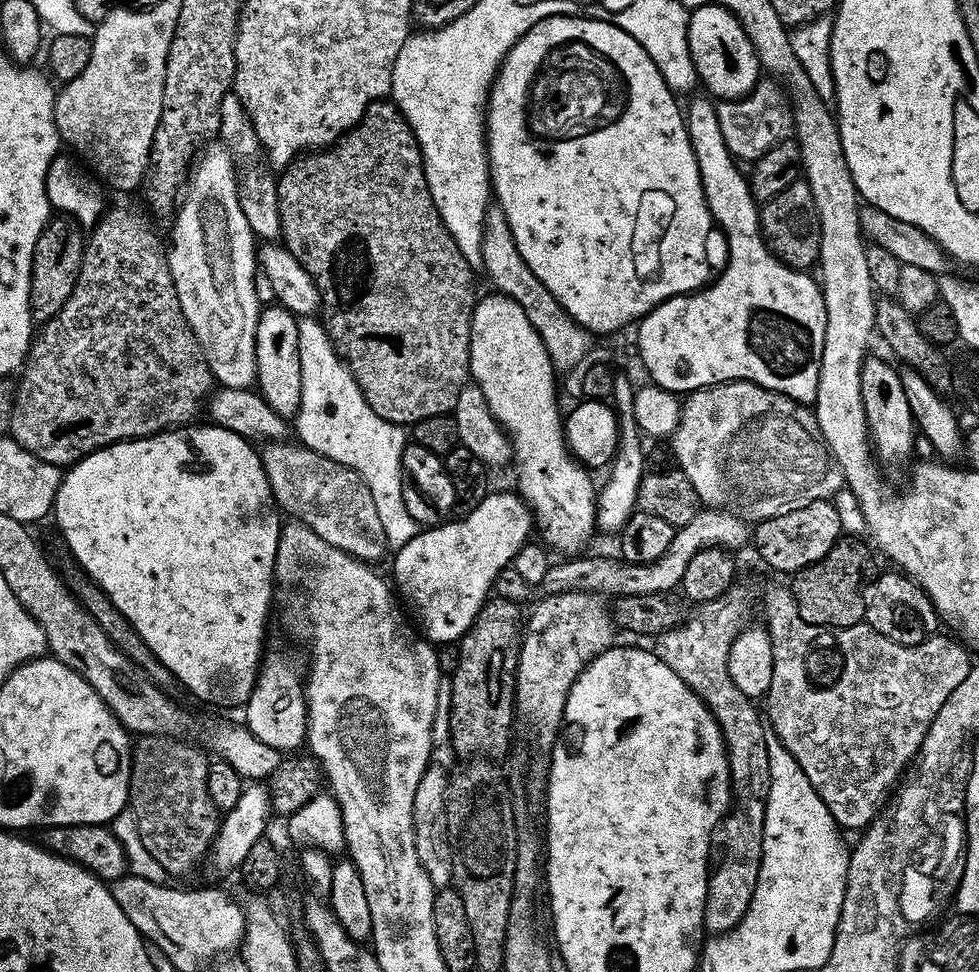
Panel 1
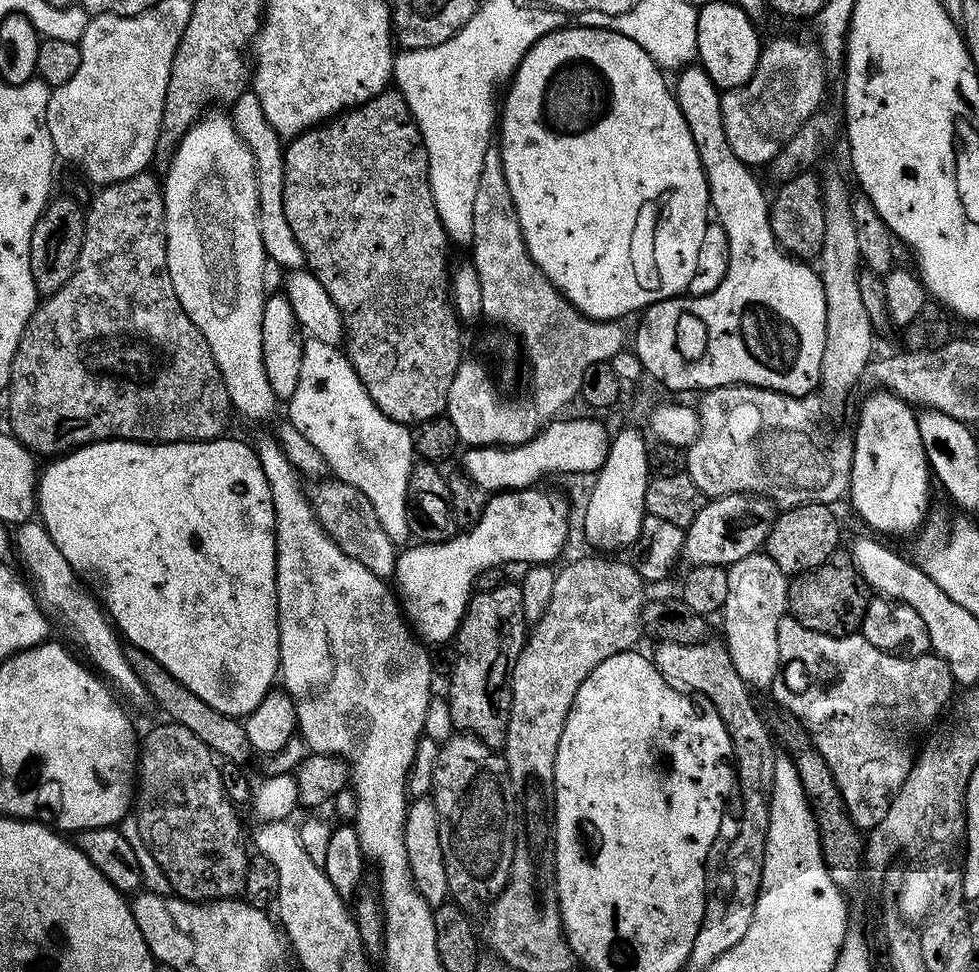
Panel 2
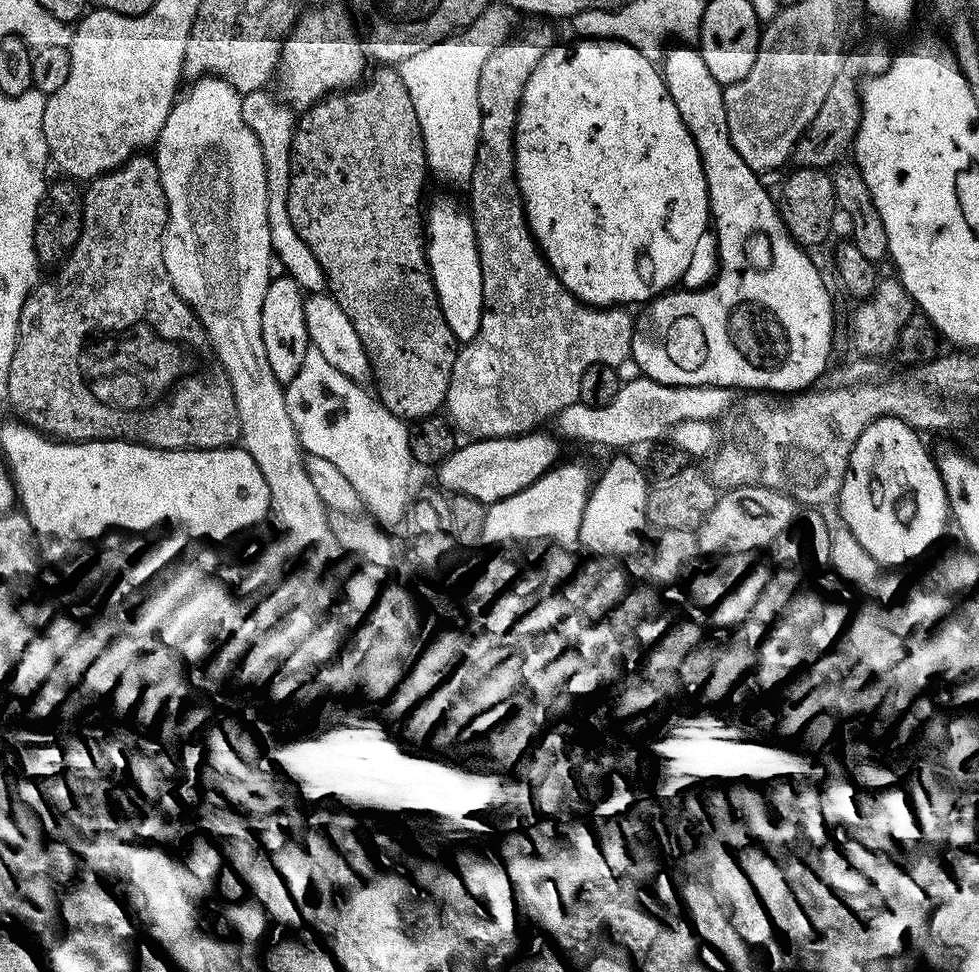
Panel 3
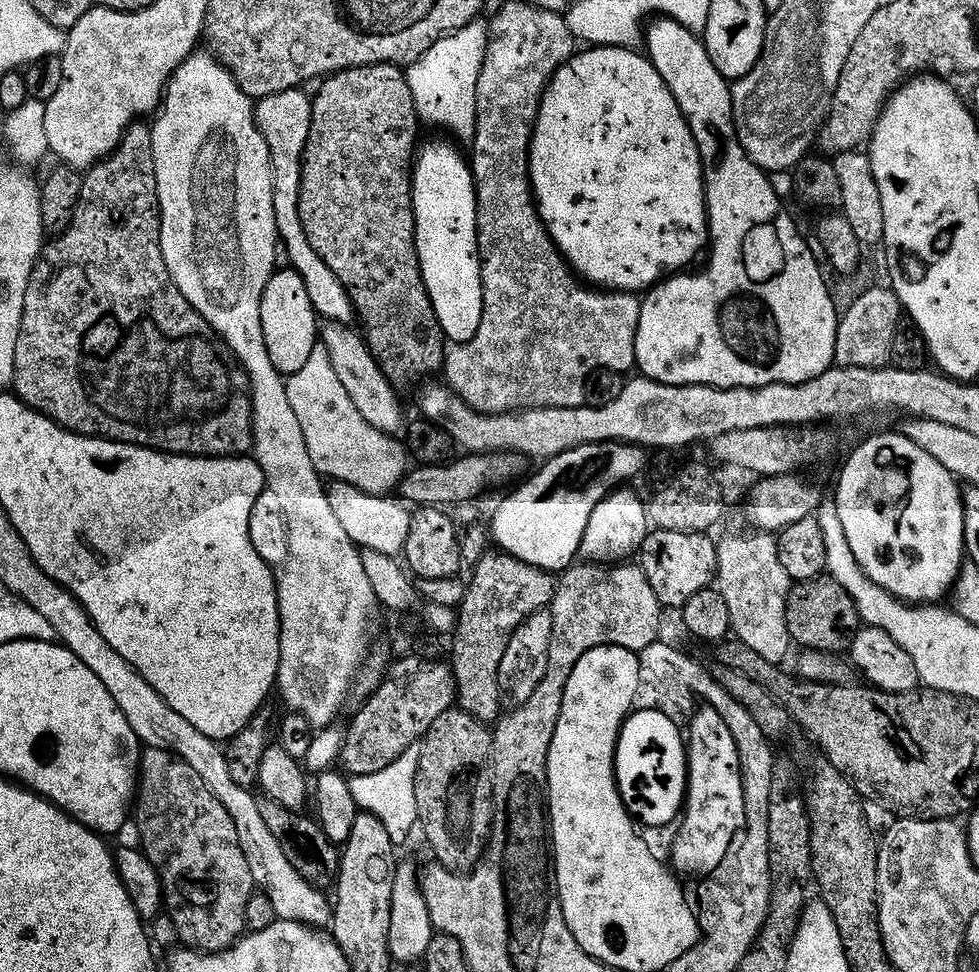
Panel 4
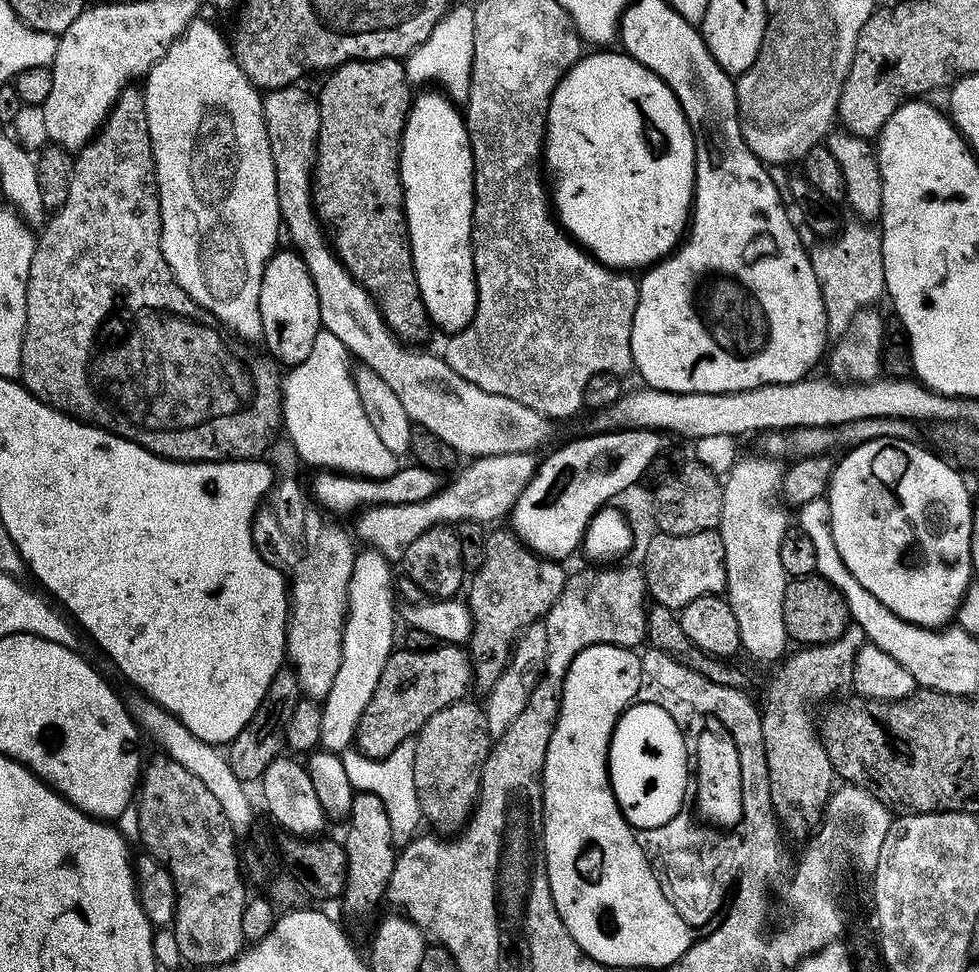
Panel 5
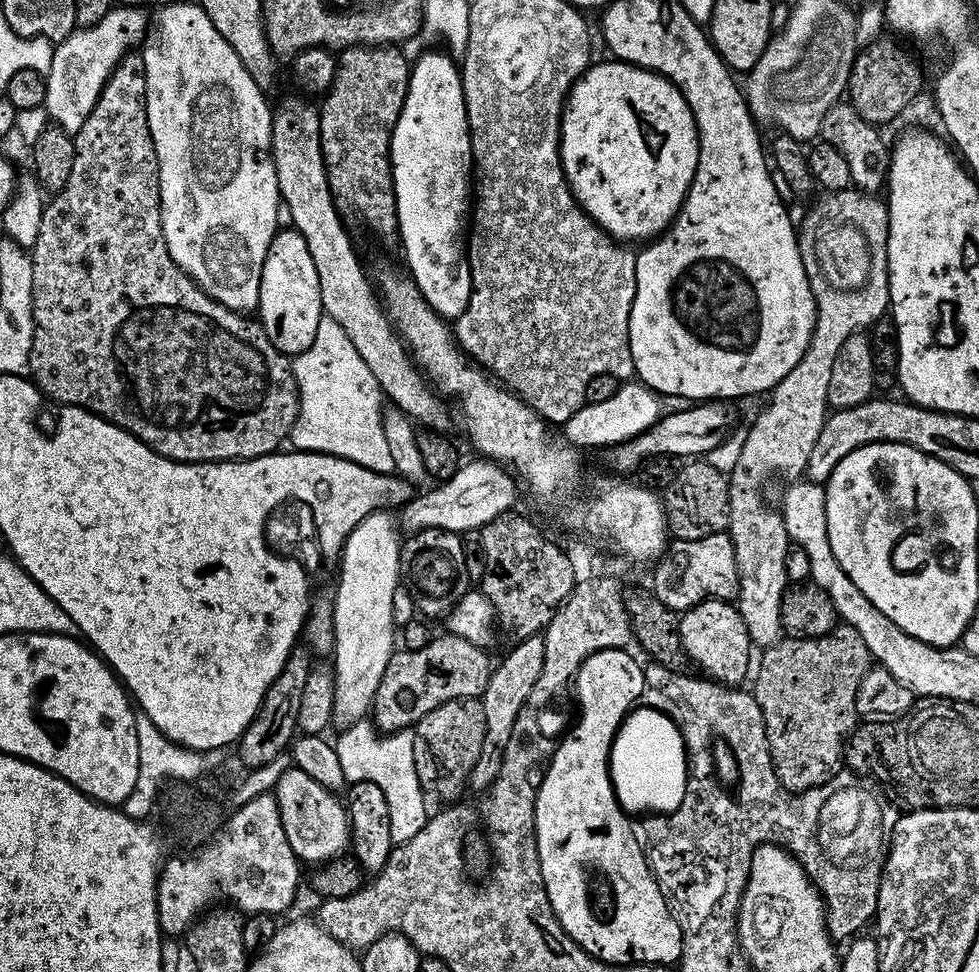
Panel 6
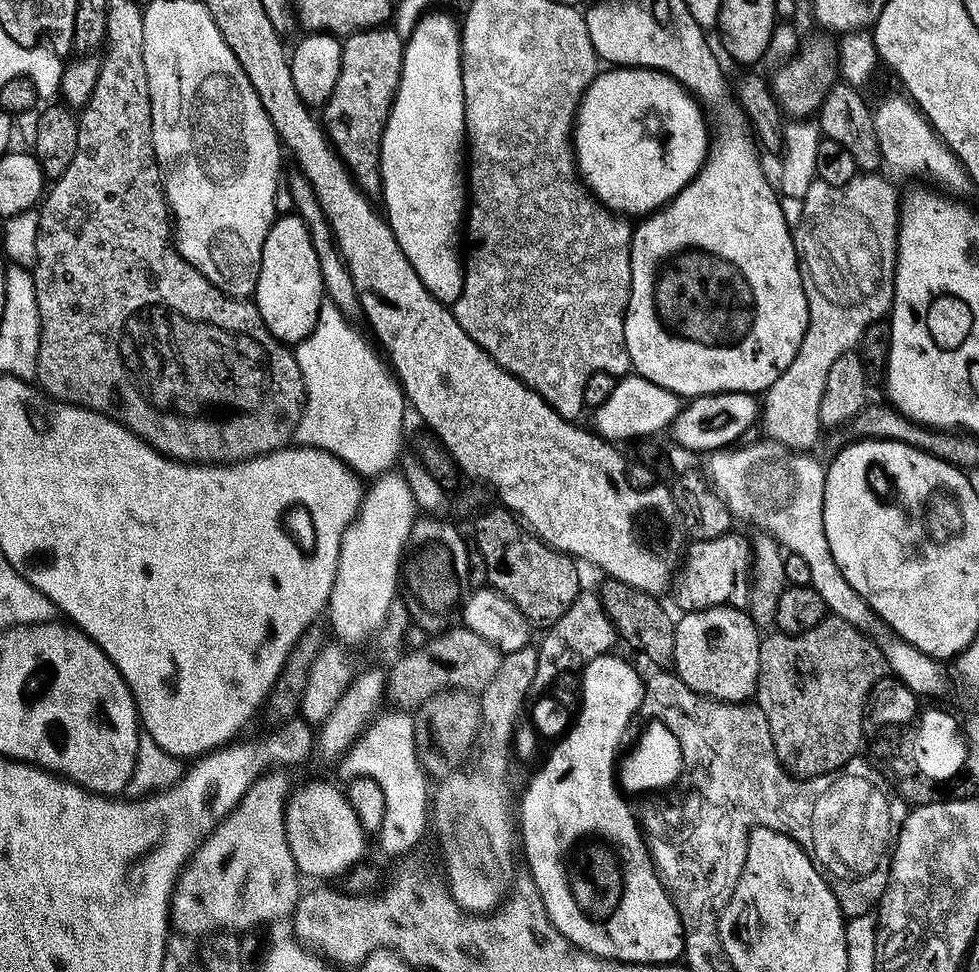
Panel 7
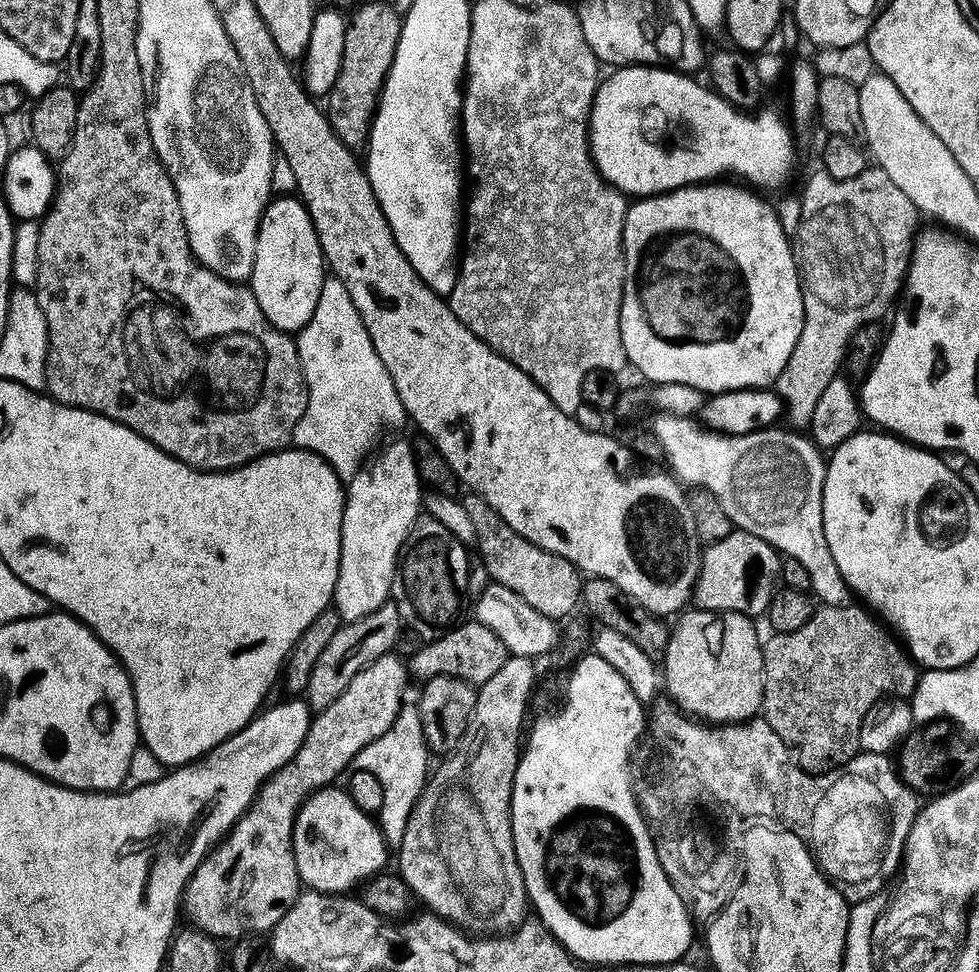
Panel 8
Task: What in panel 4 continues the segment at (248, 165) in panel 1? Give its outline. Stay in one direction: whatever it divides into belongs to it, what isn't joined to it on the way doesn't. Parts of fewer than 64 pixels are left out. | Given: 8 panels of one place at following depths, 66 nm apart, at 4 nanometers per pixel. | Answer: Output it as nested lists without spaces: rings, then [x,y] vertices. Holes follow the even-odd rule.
[[[303,87],[287,88],[278,90],[278,94],[266,94],[255,101],[252,109],[252,116],[256,119],[258,130],[262,138],[266,138],[266,150],[270,150],[270,162],[272,163],[272,193],[274,194],[274,222],[276,223],[276,234],[279,243],[282,245],[282,252],[288,255],[287,263],[302,278],[306,285],[306,294],[310,294],[310,302],[314,306],[317,317],[325,318],[327,321],[347,325],[348,319],[353,319],[354,309],[352,299],[348,292],[338,282],[334,270],[326,266],[322,258],[318,258],[318,250],[310,246],[306,238],[306,230],[302,230],[302,218],[298,218],[298,194],[300,193],[300,179],[302,178],[302,154],[306,144],[306,134],[310,132],[310,114],[312,113],[312,101],[309,93],[303,92]]]

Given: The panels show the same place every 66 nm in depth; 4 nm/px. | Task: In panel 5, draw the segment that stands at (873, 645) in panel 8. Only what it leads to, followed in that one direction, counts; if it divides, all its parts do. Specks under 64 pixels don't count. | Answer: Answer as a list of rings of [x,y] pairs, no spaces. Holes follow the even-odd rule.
[[[849,623],[848,629],[834,642],[800,646],[793,656],[785,655],[775,665],[776,673],[768,680],[760,721],[766,750],[770,802],[772,813],[783,831],[788,831],[792,836],[807,837],[810,832],[808,824],[819,825],[834,788],[832,763],[820,740],[817,721],[812,721],[812,703],[851,685],[852,663],[864,643],[864,631],[856,624]]]

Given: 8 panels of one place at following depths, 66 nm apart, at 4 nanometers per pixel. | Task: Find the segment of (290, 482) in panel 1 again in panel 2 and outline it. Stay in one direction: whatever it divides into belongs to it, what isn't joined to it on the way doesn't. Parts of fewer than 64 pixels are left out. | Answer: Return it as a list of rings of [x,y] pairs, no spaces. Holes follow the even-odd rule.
[[[335,479],[334,484],[328,483],[319,483],[319,488],[310,496],[316,520],[343,553],[366,566],[380,579],[389,579],[394,573],[398,552],[396,544],[384,532],[370,500],[350,483],[339,479]]]

